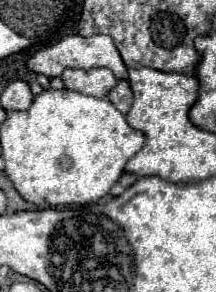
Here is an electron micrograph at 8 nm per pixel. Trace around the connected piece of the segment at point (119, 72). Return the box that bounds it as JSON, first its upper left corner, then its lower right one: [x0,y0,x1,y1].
[28,35,128,79]

